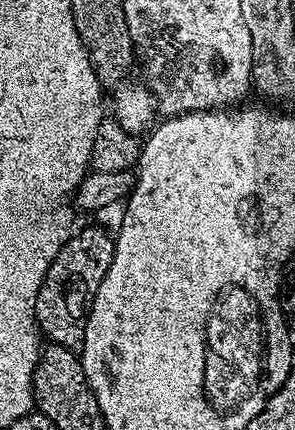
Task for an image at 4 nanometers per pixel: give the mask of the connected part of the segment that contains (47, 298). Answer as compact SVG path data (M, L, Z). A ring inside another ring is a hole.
M95 225L80 231L71 234L64 249L60 249L36 297L34 321L38 325L39 332L45 338L47 335L50 338L49 342L56 347L81 348L86 328L86 315L90 311L91 303L94 302L94 294L100 281L104 281L114 260L114 239L109 230Z

